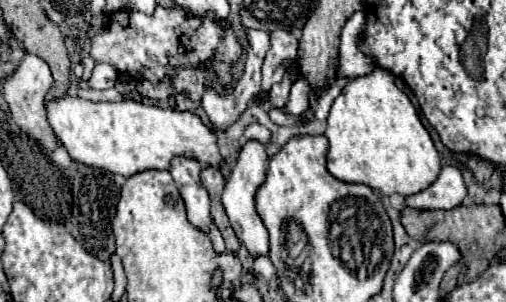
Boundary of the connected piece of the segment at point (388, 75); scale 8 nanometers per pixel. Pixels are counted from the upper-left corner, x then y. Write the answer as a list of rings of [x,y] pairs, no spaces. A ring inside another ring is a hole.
[[[375,67],[371,73],[351,79],[339,97],[333,101],[325,137],[329,141],[329,155],[327,155],[327,169],[333,177],[347,181],[347,183],[365,183],[381,195],[415,195],[427,189],[441,171],[441,155],[435,149],[431,135],[423,127],[413,103],[409,97],[395,85],[395,77],[391,71],[383,67]]]

